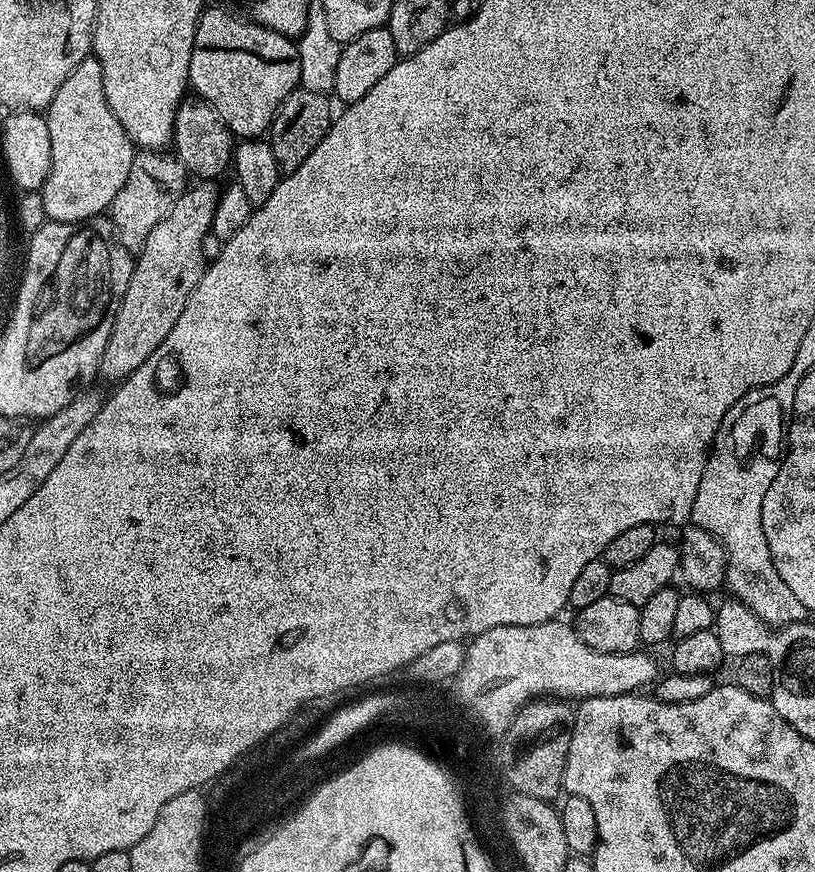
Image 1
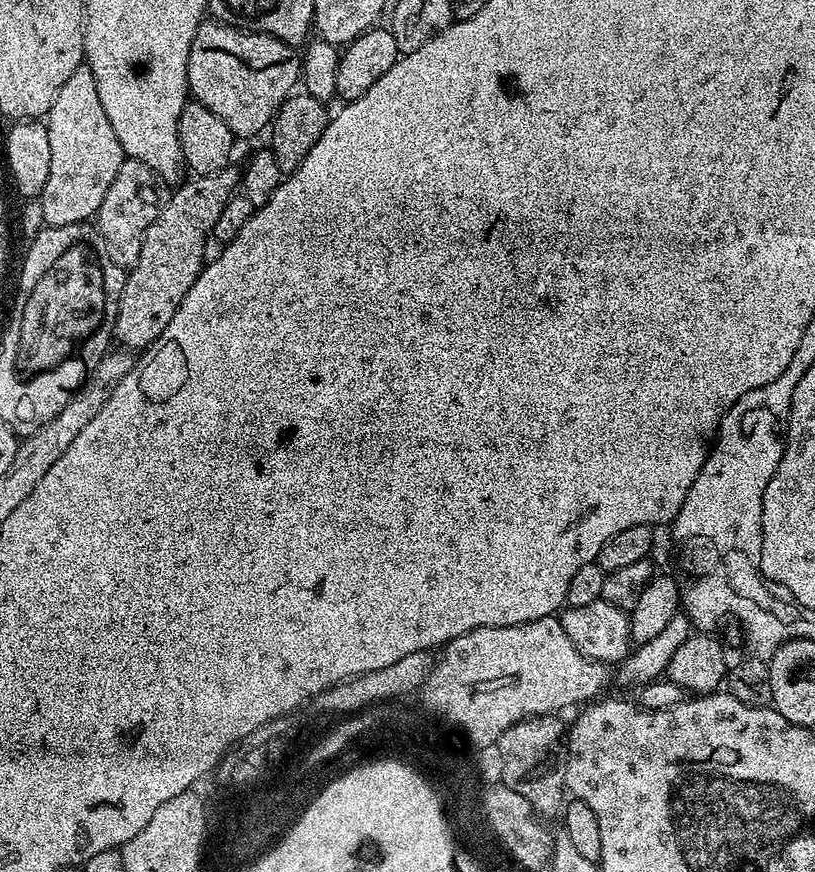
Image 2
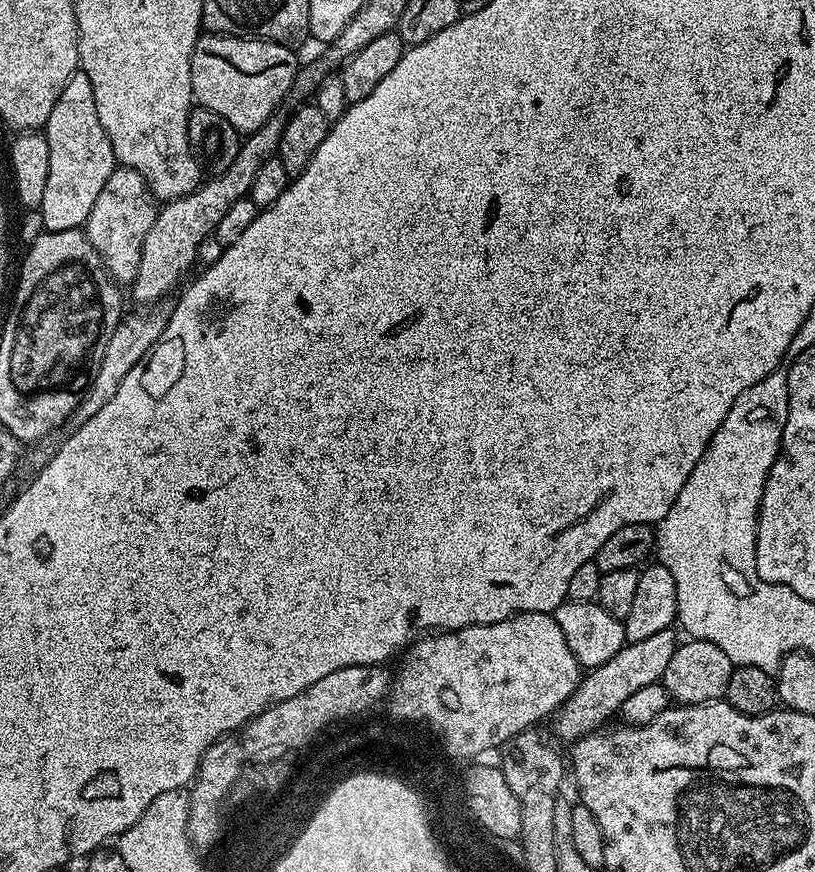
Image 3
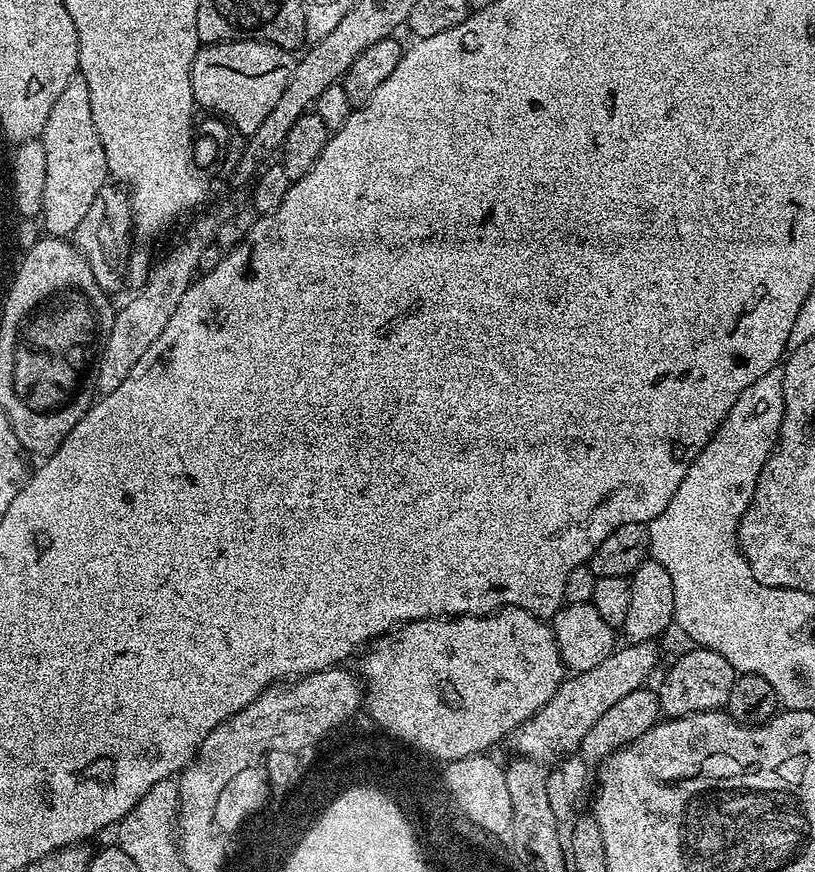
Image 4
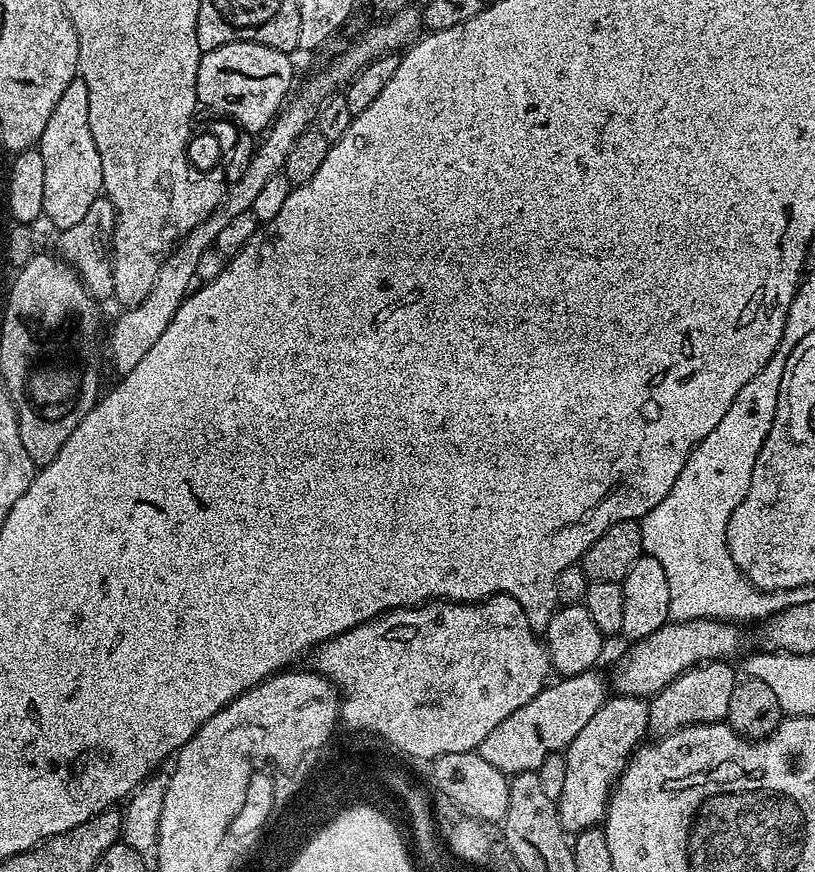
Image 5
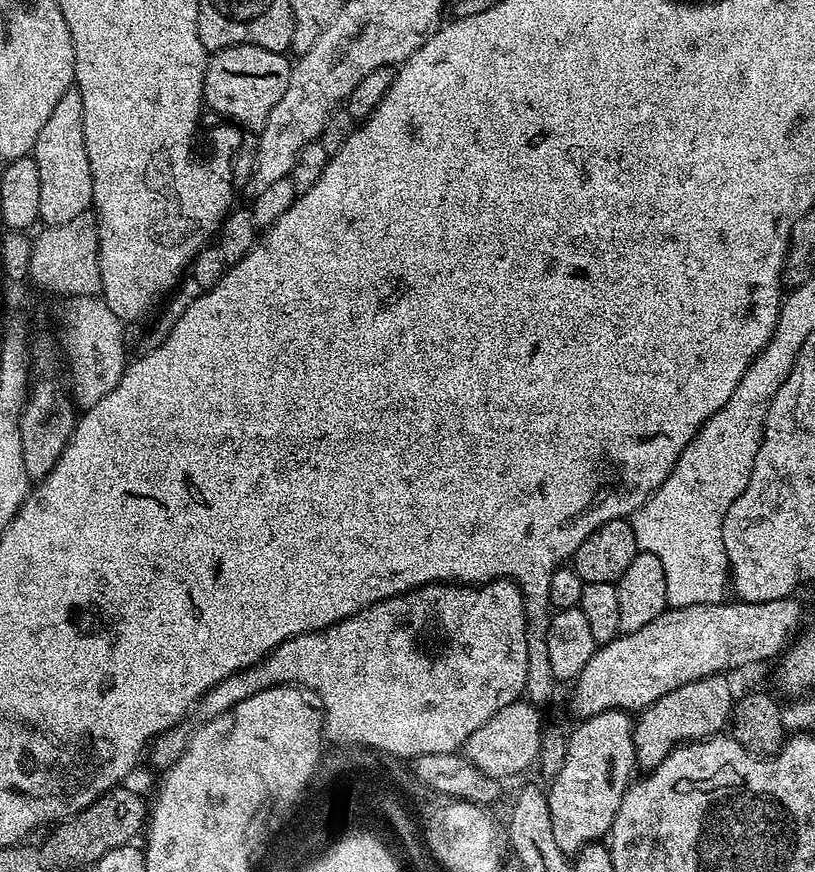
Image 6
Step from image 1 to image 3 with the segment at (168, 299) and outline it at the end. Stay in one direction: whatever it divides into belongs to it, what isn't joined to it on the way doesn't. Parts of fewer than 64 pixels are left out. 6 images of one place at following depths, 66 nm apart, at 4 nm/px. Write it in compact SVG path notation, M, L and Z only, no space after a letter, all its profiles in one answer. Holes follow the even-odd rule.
M283 111L275 112L261 128L243 137L234 162L215 177L217 180L205 179L190 194L167 201L157 211L154 226L150 226L150 234L146 234L146 242L142 242L142 262L138 266L136 281L130 285L130 292L138 303L158 303L191 270L192 264L197 263L202 240L215 233L218 222L222 222L226 210L230 210L234 202L251 193L258 170L279 153L285 119Z

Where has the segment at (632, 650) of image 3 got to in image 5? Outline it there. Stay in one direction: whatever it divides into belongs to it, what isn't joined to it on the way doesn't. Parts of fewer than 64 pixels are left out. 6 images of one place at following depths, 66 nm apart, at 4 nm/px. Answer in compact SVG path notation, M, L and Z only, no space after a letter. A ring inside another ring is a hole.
M592 669L580 675L561 677L547 685L534 699L514 710L505 722L494 726L480 743L479 754L498 766L505 775L537 771L552 752L565 751L575 735L594 718L594 713L604 705L608 697L607 681Z

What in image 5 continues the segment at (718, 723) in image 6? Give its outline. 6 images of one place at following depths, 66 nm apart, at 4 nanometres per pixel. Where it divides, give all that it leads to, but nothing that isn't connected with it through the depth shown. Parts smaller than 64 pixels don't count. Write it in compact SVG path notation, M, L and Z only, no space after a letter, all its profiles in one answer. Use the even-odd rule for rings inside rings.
M708 660L678 674L678 678L671 680L663 690L648 700L648 732L659 738L691 724L727 721L730 694L734 694L738 679L738 672L730 665L728 660Z

